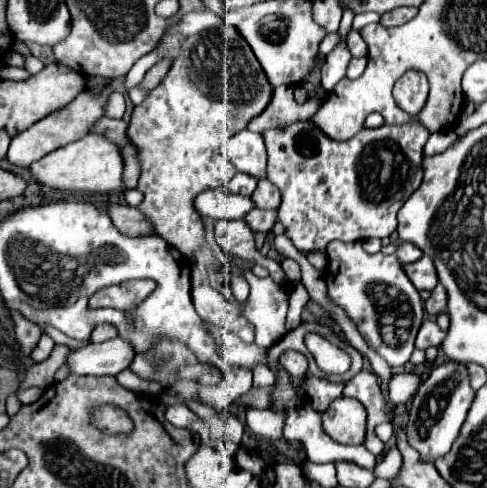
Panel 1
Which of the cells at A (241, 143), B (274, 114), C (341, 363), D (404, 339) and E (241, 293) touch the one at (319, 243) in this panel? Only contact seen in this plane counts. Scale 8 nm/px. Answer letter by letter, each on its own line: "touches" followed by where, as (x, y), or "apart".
A: touches (267, 155)
B: touches (286, 126)
C: apart
D: touches (344, 241)
E: apart

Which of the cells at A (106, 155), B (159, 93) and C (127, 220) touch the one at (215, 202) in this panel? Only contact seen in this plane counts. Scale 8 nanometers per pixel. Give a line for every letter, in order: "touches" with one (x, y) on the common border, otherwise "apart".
A: apart
B: touches (199, 193)
C: apart

